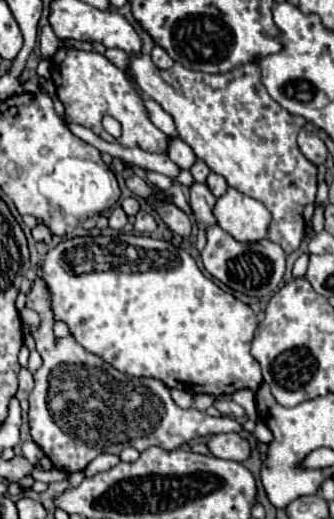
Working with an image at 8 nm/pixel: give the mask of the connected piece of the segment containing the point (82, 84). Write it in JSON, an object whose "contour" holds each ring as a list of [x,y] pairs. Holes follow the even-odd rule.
{"contour":[[[63,46],[51,56],[49,62],[51,62],[51,76],[57,88],[57,98],[63,102],[65,116],[69,122],[93,130],[99,138],[107,142],[121,142],[123,146],[129,148],[139,146],[145,152],[167,152],[169,138],[149,120],[141,94],[133,88],[127,74],[119,70],[115,64],[111,64],[103,54]],[[103,116],[113,116],[115,120],[119,120],[123,128],[119,140],[115,140],[111,134],[103,130],[101,126]]]}

